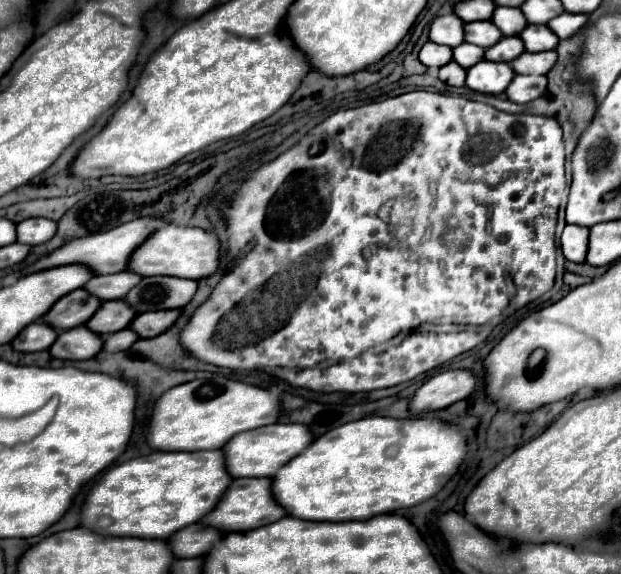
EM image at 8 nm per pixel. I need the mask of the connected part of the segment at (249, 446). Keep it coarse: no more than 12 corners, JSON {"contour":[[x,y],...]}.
{"contour":[[271,424],[223,448],[233,478],[273,476],[315,434]]}

